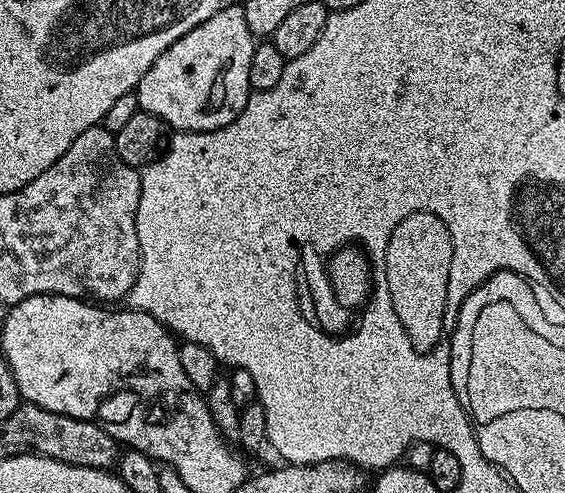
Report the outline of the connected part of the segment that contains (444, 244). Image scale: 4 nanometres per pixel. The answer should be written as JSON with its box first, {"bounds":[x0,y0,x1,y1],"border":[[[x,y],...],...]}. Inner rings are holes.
{"bounds":[385,213,453,351],"border":[[[414,213],[403,220],[393,231],[387,244],[385,255],[385,279],[387,280],[387,297],[393,303],[393,311],[405,327],[405,335],[413,343],[413,347],[420,351],[430,351],[444,340],[443,324],[449,321],[449,275],[451,274],[451,260],[453,259],[453,243],[447,230],[447,224],[432,213]]]}

